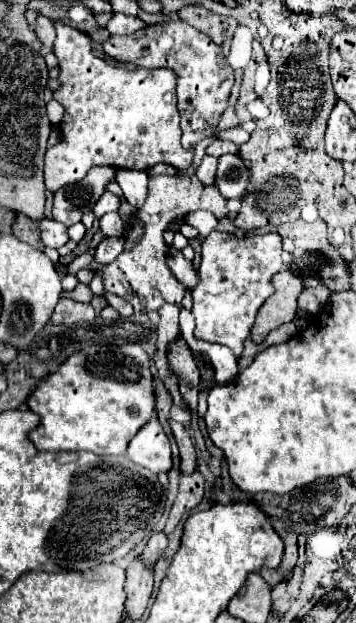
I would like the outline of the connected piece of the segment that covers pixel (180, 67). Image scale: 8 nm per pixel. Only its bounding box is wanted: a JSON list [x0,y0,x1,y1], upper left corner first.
[102,20,234,148]

